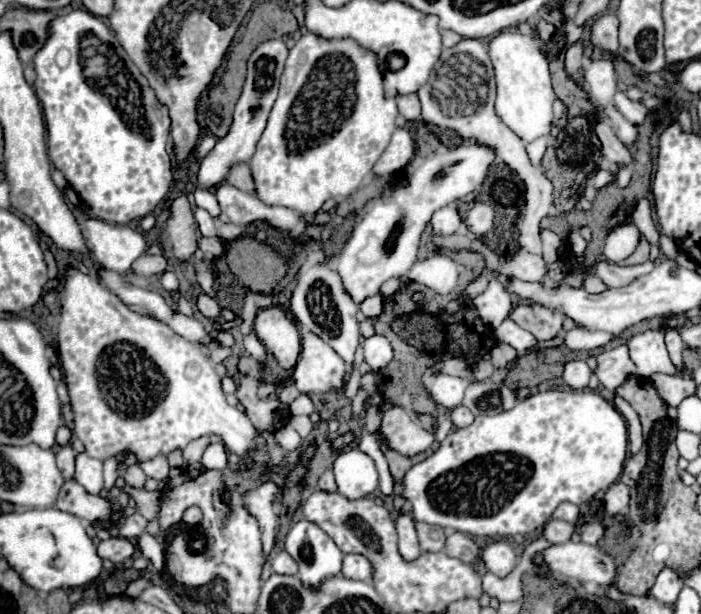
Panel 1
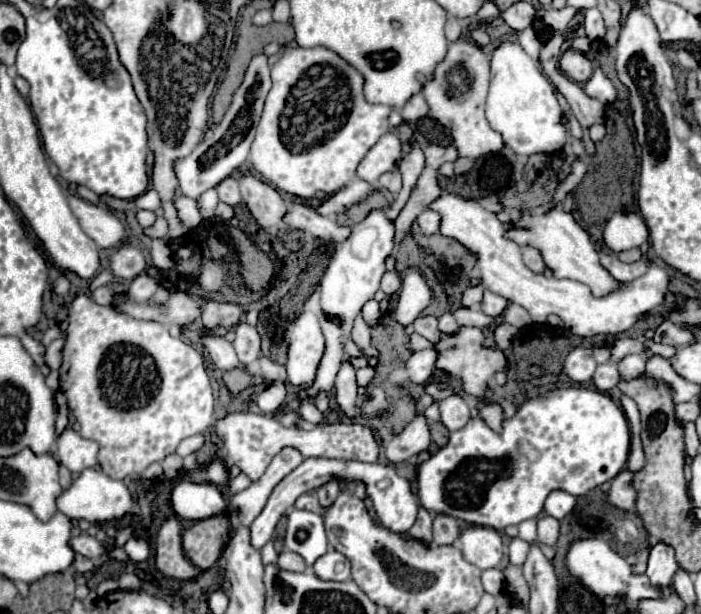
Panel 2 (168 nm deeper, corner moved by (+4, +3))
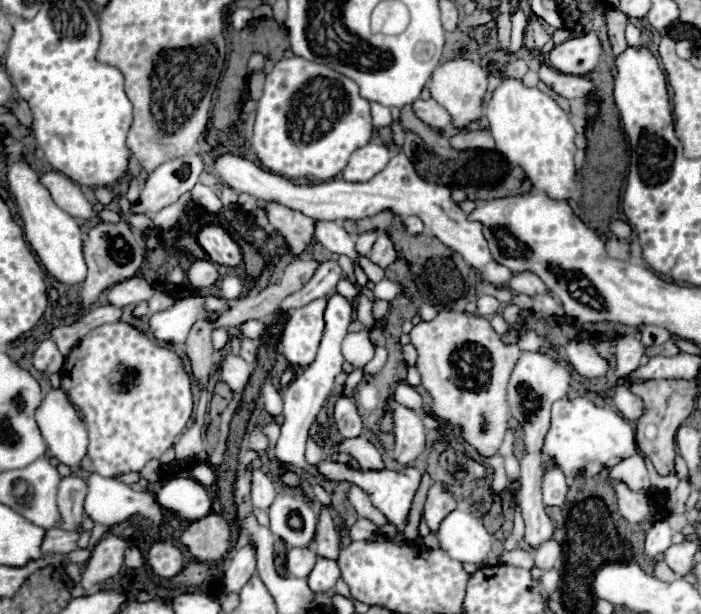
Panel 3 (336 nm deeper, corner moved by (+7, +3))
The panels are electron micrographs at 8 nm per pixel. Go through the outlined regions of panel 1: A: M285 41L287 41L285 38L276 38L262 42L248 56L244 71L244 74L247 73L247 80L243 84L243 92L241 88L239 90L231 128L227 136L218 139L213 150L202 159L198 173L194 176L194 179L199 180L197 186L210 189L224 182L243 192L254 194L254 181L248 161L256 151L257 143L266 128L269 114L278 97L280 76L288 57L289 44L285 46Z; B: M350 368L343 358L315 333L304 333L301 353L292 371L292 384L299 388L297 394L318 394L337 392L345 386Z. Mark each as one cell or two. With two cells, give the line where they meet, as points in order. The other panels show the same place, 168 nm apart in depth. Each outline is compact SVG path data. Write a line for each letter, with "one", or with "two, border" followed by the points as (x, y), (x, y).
A: two, border (247, 163), (236, 162), (229, 169), (223, 181)
B: one

